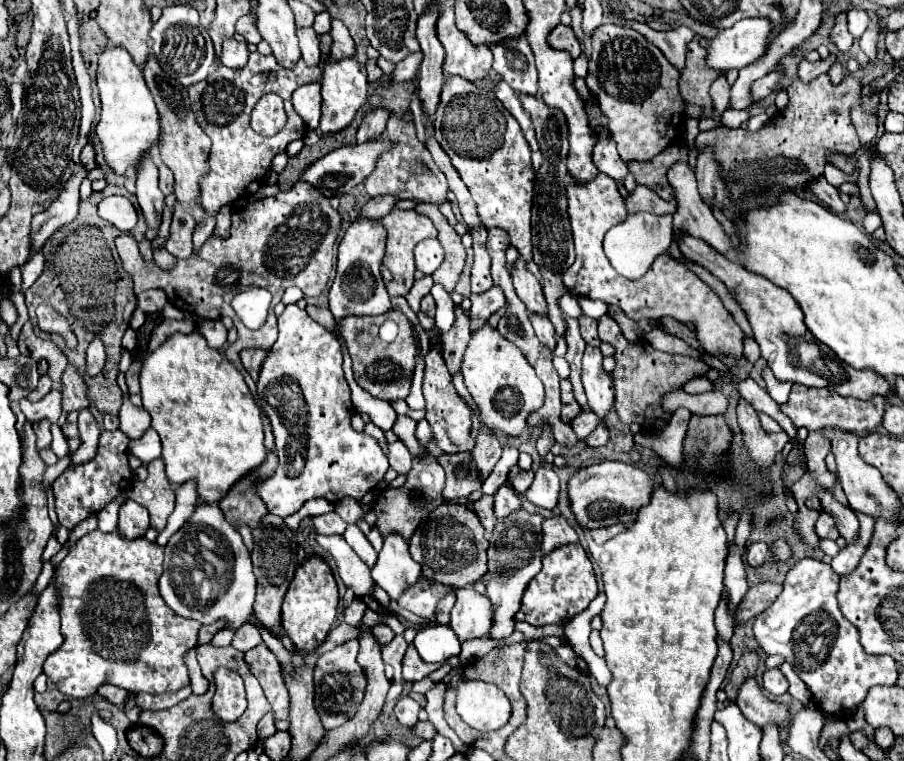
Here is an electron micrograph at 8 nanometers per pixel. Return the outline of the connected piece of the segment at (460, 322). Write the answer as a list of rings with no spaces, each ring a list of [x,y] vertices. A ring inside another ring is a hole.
[[[456,308],[456,322],[454,322],[452,330],[440,336],[442,356],[444,356],[446,366],[452,376],[460,370],[460,364],[462,364],[460,358],[464,354],[464,346],[468,344],[468,338],[470,338],[470,320],[460,308]]]

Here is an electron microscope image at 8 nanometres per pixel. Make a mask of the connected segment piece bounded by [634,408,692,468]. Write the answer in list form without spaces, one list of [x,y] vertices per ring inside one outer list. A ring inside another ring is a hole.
[[[678,408],[676,412],[672,412],[670,426],[658,438],[652,438],[648,434],[636,434],[634,436],[634,444],[652,448],[670,466],[680,468],[680,462],[682,462],[682,442],[684,442],[684,436],[688,432],[690,418],[692,418],[690,410]]]

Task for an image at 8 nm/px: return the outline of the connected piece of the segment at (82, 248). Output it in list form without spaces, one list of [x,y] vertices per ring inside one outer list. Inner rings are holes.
[[[108,186],[104,192],[94,192],[90,198],[82,200],[80,212],[76,216],[76,222],[56,230],[56,234],[44,244],[44,272],[34,282],[34,286],[26,292],[26,306],[30,310],[30,320],[36,322],[34,310],[46,302],[52,308],[58,308],[58,312],[70,322],[72,332],[76,334],[78,348],[74,352],[66,350],[66,358],[70,366],[76,366],[76,372],[82,374],[82,380],[86,384],[88,400],[100,410],[118,414],[122,406],[122,392],[116,384],[118,376],[118,360],[122,350],[122,334],[130,326],[132,312],[136,310],[136,296],[132,292],[132,278],[120,270],[120,258],[114,248],[114,240],[124,234],[118,228],[114,228],[110,222],[102,220],[96,214],[96,206],[102,198],[112,194],[126,194],[124,188]],[[100,336],[106,346],[106,366],[98,376],[86,376],[84,374],[84,352],[88,342]]]

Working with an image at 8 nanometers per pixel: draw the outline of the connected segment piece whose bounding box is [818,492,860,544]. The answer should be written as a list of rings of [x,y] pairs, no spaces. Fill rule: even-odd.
[[[820,492],[818,498],[822,500],[824,512],[832,514],[836,518],[836,526],[840,530],[840,536],[850,544],[858,538],[858,530],[860,530],[860,522],[856,518],[856,514],[850,508],[844,508],[842,504],[838,504],[828,492]]]

